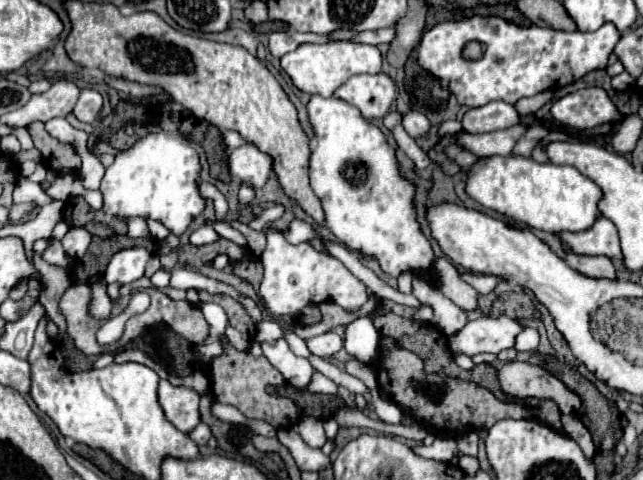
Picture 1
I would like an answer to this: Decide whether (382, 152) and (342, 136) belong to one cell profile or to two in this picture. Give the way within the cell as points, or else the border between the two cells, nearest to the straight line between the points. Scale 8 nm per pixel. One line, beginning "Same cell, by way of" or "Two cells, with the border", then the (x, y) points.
Same cell, by way of (364, 148)

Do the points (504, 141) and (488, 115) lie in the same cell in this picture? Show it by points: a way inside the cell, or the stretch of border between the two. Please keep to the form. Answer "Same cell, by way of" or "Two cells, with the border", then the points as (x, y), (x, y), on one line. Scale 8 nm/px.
Two cells, with the border (461, 130), (466, 131), (466, 133), (472, 133), (472, 135), (479, 135), (508, 129), (508, 127), (513, 127), (522, 122)

